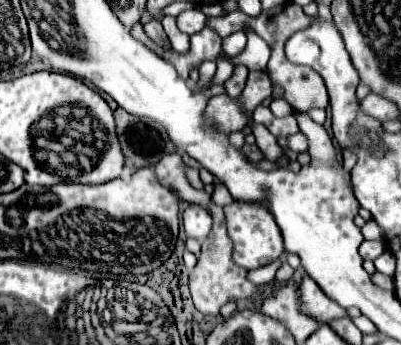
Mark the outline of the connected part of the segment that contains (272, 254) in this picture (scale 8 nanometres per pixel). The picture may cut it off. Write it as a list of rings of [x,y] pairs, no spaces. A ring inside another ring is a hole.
[[[232,203],[224,207],[226,213],[226,221],[228,221],[228,235],[234,243],[234,253],[232,259],[236,265],[246,267],[246,269],[258,269],[264,267],[268,263],[272,263],[274,259],[278,259],[284,251],[282,245],[282,235],[280,229],[276,227],[276,221],[268,215],[268,211],[264,211],[264,207],[256,207],[254,203]]]

